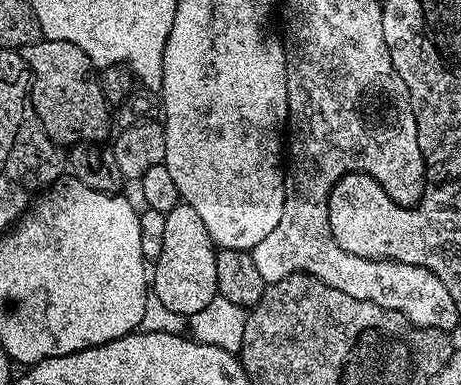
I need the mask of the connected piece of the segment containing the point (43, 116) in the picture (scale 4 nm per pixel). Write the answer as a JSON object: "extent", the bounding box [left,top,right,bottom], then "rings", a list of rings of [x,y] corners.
{"extent":[22,39,109,147],"rings":[[[40,39],[22,49],[30,77],[31,102],[45,131],[60,146],[74,147],[80,143],[99,143],[107,133],[109,106],[101,91],[97,67],[73,43]]]}

